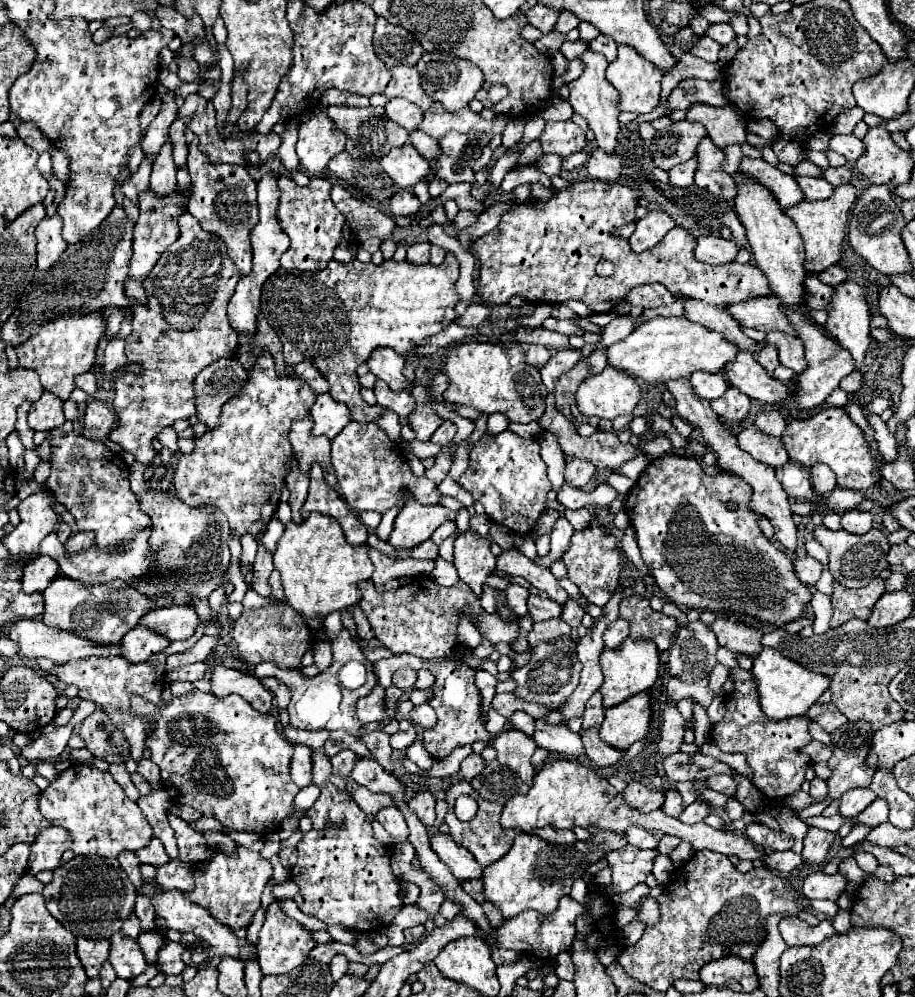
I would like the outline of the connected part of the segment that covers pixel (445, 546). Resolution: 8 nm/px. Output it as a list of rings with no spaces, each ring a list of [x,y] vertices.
[[[457,529],[455,530],[455,532],[446,540],[444,540],[444,542],[439,546],[439,556],[441,556],[442,558],[444,558],[445,560],[448,560],[448,562],[452,562],[454,560],[454,556],[453,556],[453,544],[454,544],[454,540],[458,537],[458,531]]]

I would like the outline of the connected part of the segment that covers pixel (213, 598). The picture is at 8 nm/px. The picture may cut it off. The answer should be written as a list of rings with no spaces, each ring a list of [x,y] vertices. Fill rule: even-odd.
[[[224,584],[218,586],[210,596],[208,596],[208,604],[210,604],[210,610],[212,610],[212,618],[210,620],[200,620],[200,626],[196,628],[196,632],[192,634],[192,638],[186,638],[186,640],[172,640],[170,646],[152,656],[150,660],[146,662],[140,662],[140,664],[130,664],[126,662],[122,656],[108,656],[108,658],[84,658],[84,660],[78,660],[78,662],[68,662],[68,664],[54,664],[48,659],[39,659],[39,665],[41,670],[46,674],[52,674],[56,676],[62,684],[72,684],[72,686],[78,686],[80,690],[80,698],[82,700],[90,700],[94,702],[98,708],[102,708],[108,718],[112,718],[114,726],[124,732],[124,736],[128,738],[128,744],[130,744],[130,758],[140,762],[142,760],[142,752],[146,748],[146,738],[148,734],[152,732],[154,728],[154,720],[148,718],[148,716],[136,716],[132,714],[132,708],[130,708],[130,700],[132,696],[142,696],[144,700],[152,702],[152,704],[160,704],[162,700],[162,691],[166,686],[165,682],[165,662],[166,656],[174,654],[174,652],[182,652],[182,650],[188,650],[192,648],[204,634],[206,634],[206,626],[216,622],[218,620],[218,614],[222,610],[222,604],[224,604],[224,598],[226,598],[226,590],[224,590]]]

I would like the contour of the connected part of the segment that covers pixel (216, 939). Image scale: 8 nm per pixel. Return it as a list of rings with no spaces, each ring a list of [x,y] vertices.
[[[156,890],[156,894],[150,898],[154,910],[156,910],[156,916],[164,918],[166,920],[166,926],[172,928],[172,930],[180,930],[180,932],[190,932],[198,938],[202,938],[208,946],[210,946],[210,952],[202,953],[202,955],[191,955],[191,960],[194,965],[199,965],[208,958],[214,958],[217,956],[232,956],[232,958],[240,958],[240,960],[248,960],[248,958],[256,958],[256,948],[250,946],[244,938],[238,940],[234,936],[234,932],[216,922],[202,906],[196,906],[192,900],[188,900],[186,894],[182,894],[182,890]]]

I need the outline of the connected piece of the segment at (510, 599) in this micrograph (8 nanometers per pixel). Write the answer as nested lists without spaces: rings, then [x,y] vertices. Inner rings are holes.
[[[509,584],[505,590],[508,605],[513,609],[518,617],[523,617],[528,613],[527,600],[530,596],[528,589],[518,585]]]

